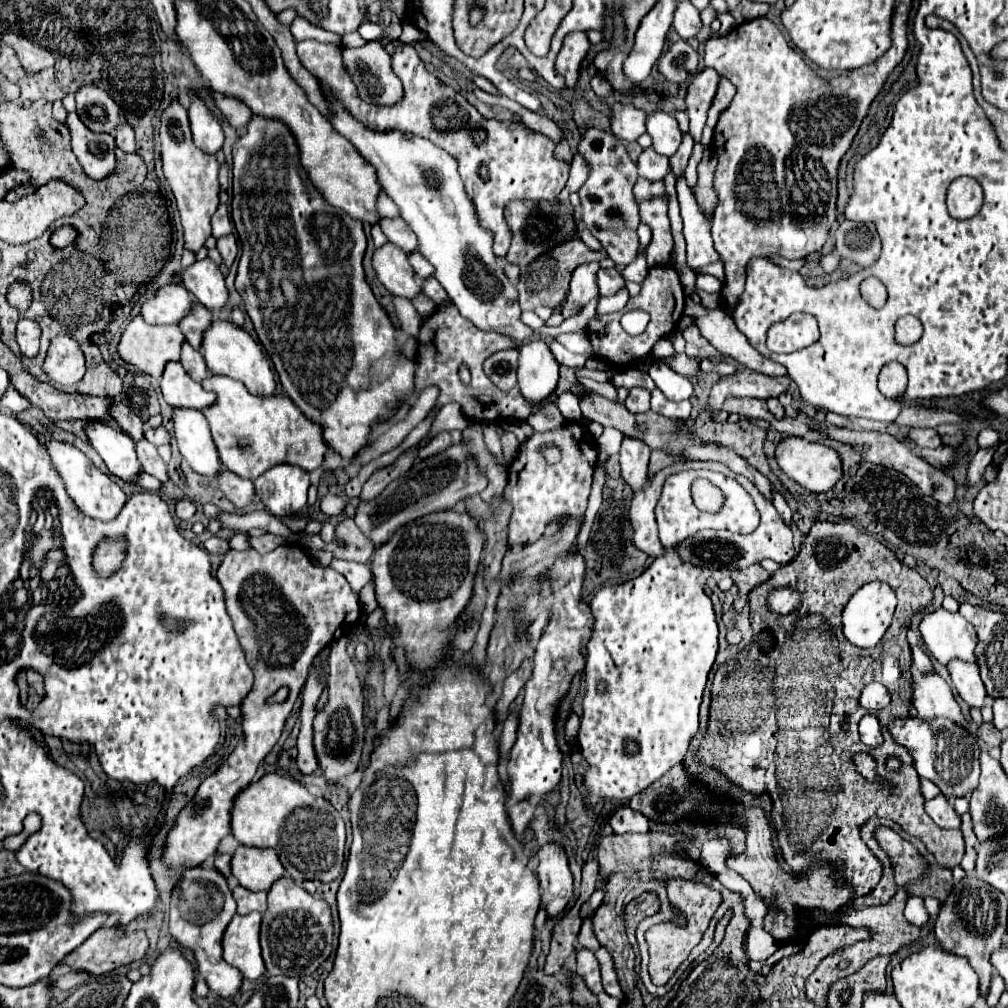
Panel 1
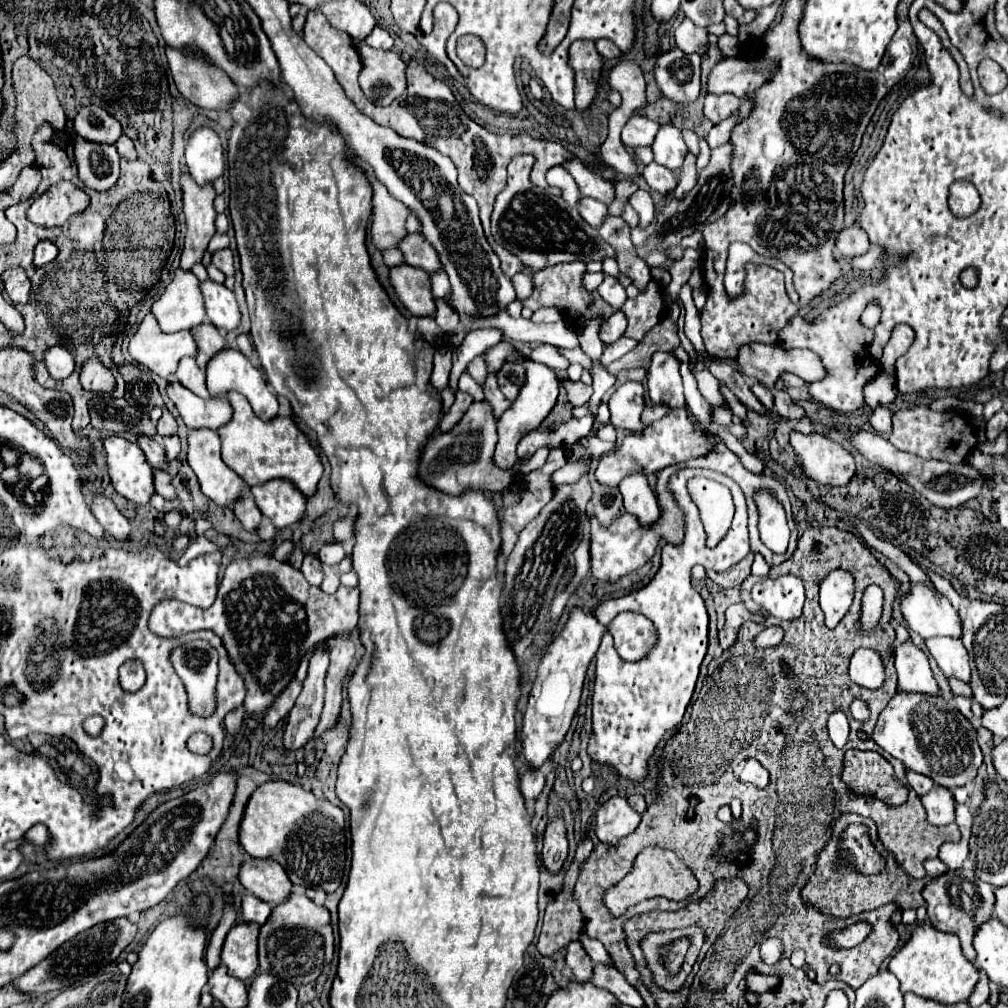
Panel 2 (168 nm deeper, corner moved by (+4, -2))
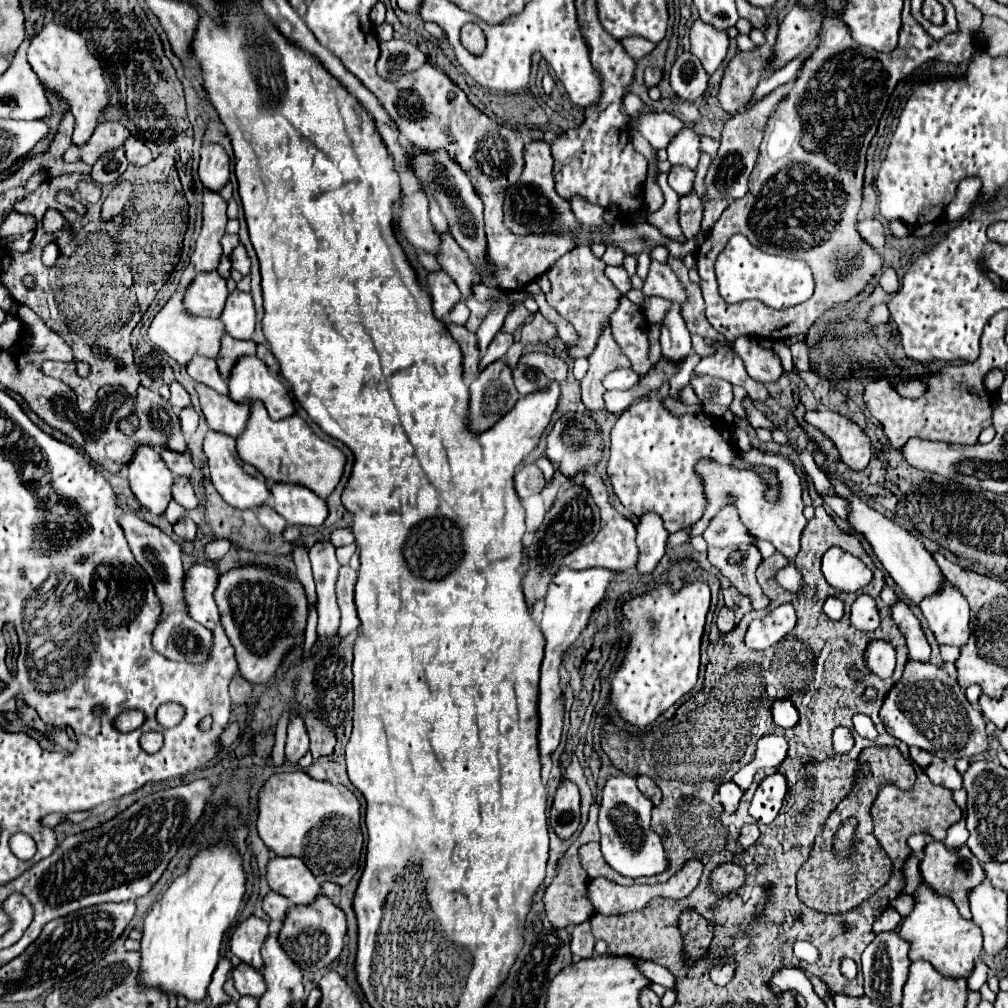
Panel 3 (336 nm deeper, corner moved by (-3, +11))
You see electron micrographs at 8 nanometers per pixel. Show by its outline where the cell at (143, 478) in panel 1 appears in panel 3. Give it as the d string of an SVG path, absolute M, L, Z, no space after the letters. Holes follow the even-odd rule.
M171 500L169 502L169 506L167 506L167 510L165 510L165 518L171 522L171 524L175 524L179 518L183 518L183 516L187 516L187 512L175 502L175 500Z

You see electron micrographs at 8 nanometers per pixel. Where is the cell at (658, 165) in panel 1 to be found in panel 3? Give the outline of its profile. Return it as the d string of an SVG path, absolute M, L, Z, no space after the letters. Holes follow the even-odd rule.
M671 166L669 172L669 186L679 194L689 194L693 190L693 178L695 172L691 168L681 168L681 166Z

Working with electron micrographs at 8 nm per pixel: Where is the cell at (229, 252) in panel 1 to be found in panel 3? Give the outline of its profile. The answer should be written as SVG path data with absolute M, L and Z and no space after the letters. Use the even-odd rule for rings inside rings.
M239 242L239 244L235 246L235 250L231 252L229 260L231 260L231 266L233 266L235 270L239 270L241 274L249 274L249 256L247 256L245 246L243 246L241 242Z

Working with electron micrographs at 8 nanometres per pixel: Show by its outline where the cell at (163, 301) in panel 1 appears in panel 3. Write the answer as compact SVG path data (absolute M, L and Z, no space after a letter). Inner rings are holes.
M199 272L193 278L193 284L185 288L185 310L195 316L211 316L219 318L227 298L227 284L225 280L213 272Z

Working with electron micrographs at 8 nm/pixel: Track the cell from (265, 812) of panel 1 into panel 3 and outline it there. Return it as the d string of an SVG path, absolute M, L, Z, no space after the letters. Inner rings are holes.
M303 770L273 774L257 796L257 832L269 850L277 856L297 856L305 866L317 876L319 882L335 882L347 886L349 880L359 870L359 856L363 848L363 834L359 824L359 800L345 786L335 786L331 782L319 782L307 776Z

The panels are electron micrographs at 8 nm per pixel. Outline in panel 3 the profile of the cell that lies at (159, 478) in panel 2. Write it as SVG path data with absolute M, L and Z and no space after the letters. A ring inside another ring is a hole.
M177 476L173 482L173 500L177 500L185 510L193 510L197 506L197 498L187 478Z

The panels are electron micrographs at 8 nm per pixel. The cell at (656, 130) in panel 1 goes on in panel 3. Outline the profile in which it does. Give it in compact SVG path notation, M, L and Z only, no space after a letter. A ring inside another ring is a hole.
M681 128L681 132L669 142L667 154L671 164L681 164L695 170L699 162L699 136L691 128Z

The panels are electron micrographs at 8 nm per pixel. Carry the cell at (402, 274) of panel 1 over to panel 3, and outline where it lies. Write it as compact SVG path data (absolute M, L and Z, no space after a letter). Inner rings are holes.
M429 272L427 274L427 292L431 294L433 302L433 314L435 318L443 320L447 312L461 300L459 288L453 284L453 280L445 272Z

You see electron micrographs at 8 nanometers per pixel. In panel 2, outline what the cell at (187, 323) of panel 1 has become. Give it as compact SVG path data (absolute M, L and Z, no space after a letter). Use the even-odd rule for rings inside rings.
M202 323L192 333L194 333L194 337L198 337L198 357L196 357L196 361L198 361L200 369L206 369L208 361L212 357L216 357L222 349L228 349L226 339L210 323Z

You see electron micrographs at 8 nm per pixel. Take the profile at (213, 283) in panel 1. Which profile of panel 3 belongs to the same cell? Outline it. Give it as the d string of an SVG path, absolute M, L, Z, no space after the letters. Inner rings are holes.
M239 288L229 292L229 300L225 302L219 320L225 324L229 336L249 340L255 328L255 308L253 308L251 294L241 292Z

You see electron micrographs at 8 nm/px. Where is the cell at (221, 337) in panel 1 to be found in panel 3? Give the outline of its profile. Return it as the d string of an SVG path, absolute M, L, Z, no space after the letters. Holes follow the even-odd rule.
M243 356L241 360L237 360L237 366L233 366L233 372L229 374L229 396L235 402L261 400L273 420L287 418L287 416L291 416L295 412L293 398L287 394L287 388L283 386L283 382L279 378L271 376L267 366L257 356Z

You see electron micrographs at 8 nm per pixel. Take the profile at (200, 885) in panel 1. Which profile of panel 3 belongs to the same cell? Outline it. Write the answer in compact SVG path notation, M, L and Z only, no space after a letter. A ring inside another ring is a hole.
M239 964L233 968L231 972L231 978L235 982L235 988L241 996L255 996L259 998L263 992L265 992L265 982L263 982L263 976L259 970L247 966L247 964Z

